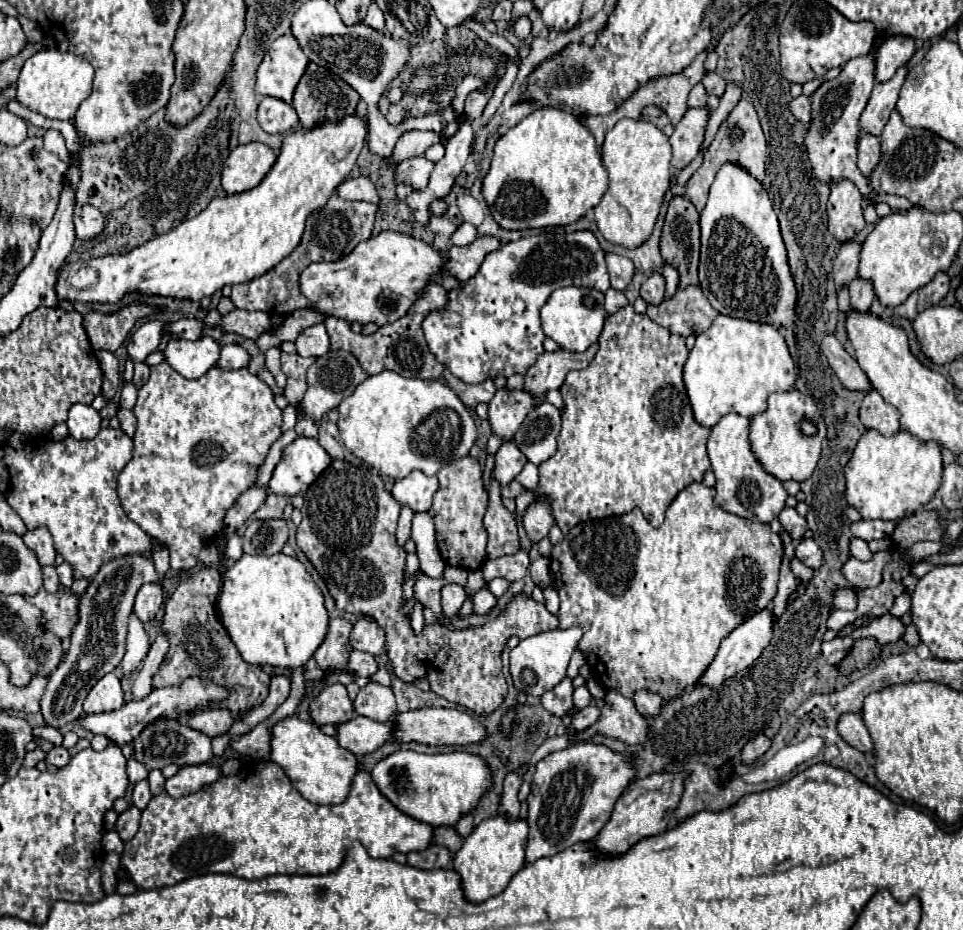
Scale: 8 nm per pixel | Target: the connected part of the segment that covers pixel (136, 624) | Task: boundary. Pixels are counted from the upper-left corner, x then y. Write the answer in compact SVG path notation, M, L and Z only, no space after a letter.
M131 614L129 616L129 634L127 634L127 652L125 652L123 662L119 666L121 672L129 674L131 670L135 670L147 652L149 652L147 632L143 630L141 620L135 614Z

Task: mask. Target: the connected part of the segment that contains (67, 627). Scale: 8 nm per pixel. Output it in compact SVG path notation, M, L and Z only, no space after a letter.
M59 586L59 590L55 594L49 594L49 592L41 590L35 596L25 596L25 599L43 610L45 618L49 620L49 624L45 628L49 628L61 640L71 636L71 632L77 624L79 598L73 596L69 592L69 588Z

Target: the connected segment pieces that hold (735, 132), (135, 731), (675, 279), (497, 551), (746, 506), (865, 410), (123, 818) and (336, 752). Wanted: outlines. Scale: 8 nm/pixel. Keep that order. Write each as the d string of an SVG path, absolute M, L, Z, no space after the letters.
M739 100L739 104L733 108L733 112L723 120L723 124L719 126L713 142L709 144L707 152L705 152L705 158L703 158L703 164L699 170L695 170L691 174L691 178L687 180L685 184L685 194L683 198L687 198L689 202L695 204L697 212L701 212L707 204L707 194L709 194L709 186L713 184L719 168L725 164L725 162L733 162L733 164L739 164L743 170L747 170L751 176L755 176L755 180L763 182L765 178L765 154L767 154L767 144L765 144L765 136L763 136L763 130L759 126L759 118L757 118L757 112L753 108L751 102L747 100Z
M187 678L183 684L175 686L175 688L161 688L161 690L151 690L151 694L147 694L141 700L131 700L127 704L123 704L119 710L113 712L103 712L103 714L81 714L79 716L79 726L93 732L93 734L103 734L107 738L111 738L117 746L129 744L135 736L139 736L139 732L151 724L153 720L161 718L161 716L171 716L177 718L181 714L189 714L195 708L205 708L215 700L223 700L227 698L227 688L223 686L215 686L211 680L199 680L195 678Z
M663 266L663 278L665 278L665 292L667 292L667 296L665 296L665 300L669 300L675 292L677 292L677 286L679 286L679 274L677 274L677 270L675 268L671 268L671 266Z
M491 474L489 484L489 510L485 514L485 528L489 532L487 554L489 558L499 558L519 550L519 536L515 516L501 502L501 484Z
M739 414L723 416L719 424L711 428L707 452L717 478L715 506L719 506L725 512L765 524L769 524L773 518L779 516L779 512L785 506L787 492L783 484L775 476L769 476L753 456L749 448L749 418L743 418Z
M875 390L865 396L859 410L859 418L865 428L879 430L883 436L893 436L899 430L899 410L887 404Z
M133 804L125 812L119 814L119 818L115 822L115 830L119 832L119 836L121 836L123 842L131 840L135 836L135 832L139 830L139 816L141 816L141 812Z
M297 716L275 724L271 736L271 760L285 770L301 796L315 804L341 804L349 796L359 766L357 758L341 748L335 738L325 736L319 726L303 722Z

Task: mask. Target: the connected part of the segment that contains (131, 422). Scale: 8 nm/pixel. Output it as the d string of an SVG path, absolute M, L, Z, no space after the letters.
M119 408L117 416L119 416L119 422L121 422L121 430L123 430L127 436L133 438L133 434L135 434L135 414L133 414L131 410Z

